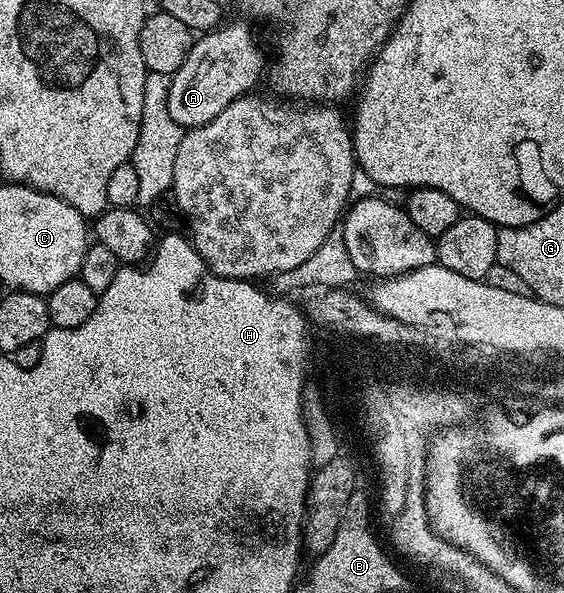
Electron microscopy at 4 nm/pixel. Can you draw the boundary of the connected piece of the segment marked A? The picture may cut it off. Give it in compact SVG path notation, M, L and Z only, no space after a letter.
M233 23L230 27L218 26L212 31L206 31L200 37L194 38L191 53L187 53L187 61L179 65L179 69L169 79L167 93L167 109L171 113L171 121L175 121L183 129L207 125L211 117L219 117L231 101L240 95L248 95L254 90L257 78L262 78L267 67L267 55L253 44L253 31L245 23Z

